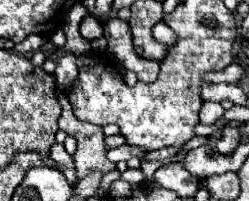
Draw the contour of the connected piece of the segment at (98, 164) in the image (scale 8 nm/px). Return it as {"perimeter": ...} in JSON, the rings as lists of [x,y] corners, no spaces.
{"perimeter":[[[58,92],[58,100],[62,106],[62,116],[60,116],[60,130],[76,138],[76,174],[78,180],[82,180],[90,170],[100,170],[100,172],[110,172],[116,168],[114,162],[106,158],[106,144],[104,144],[104,130],[94,124],[82,124],[72,110],[68,110],[68,100],[62,92]]]}

